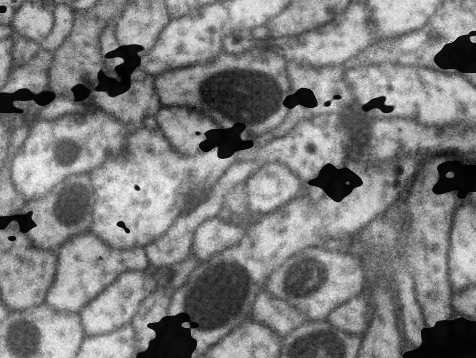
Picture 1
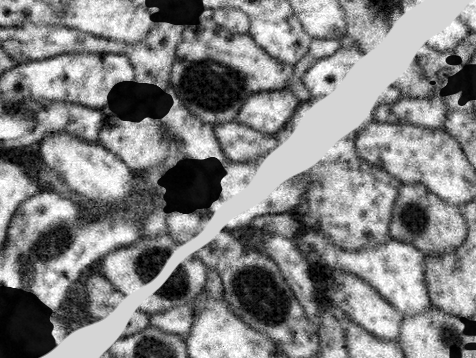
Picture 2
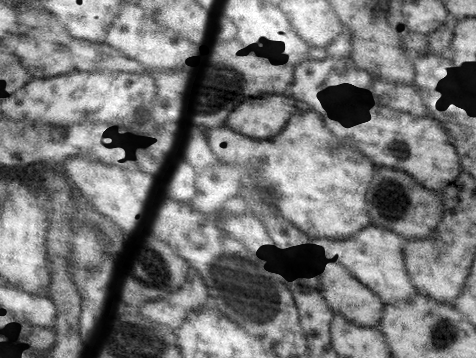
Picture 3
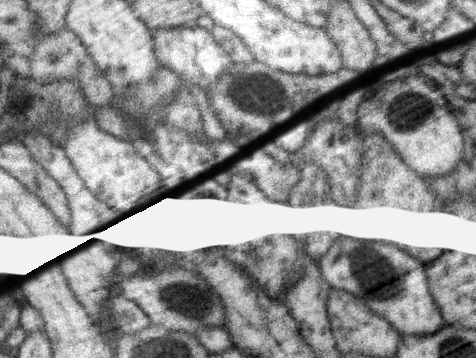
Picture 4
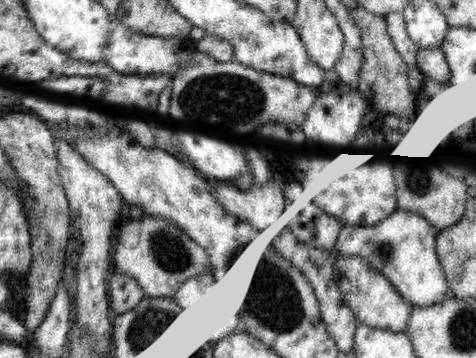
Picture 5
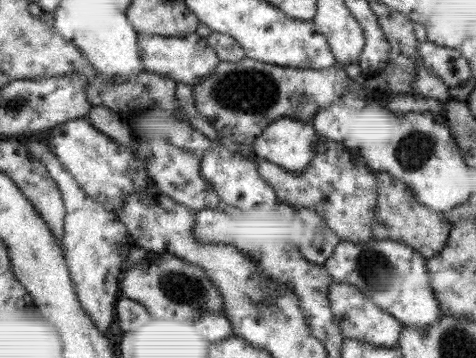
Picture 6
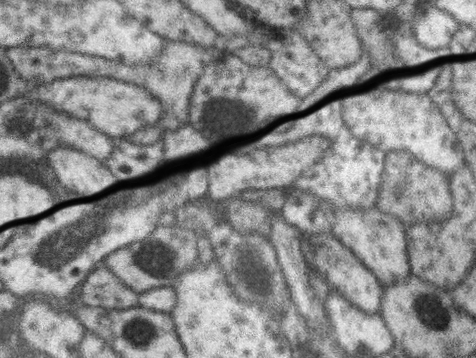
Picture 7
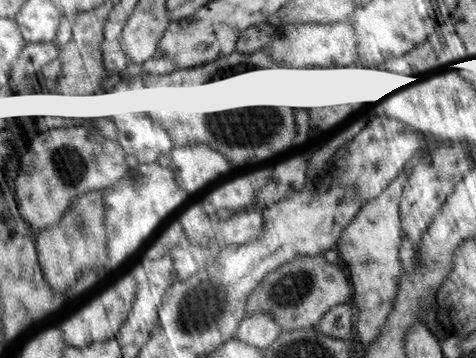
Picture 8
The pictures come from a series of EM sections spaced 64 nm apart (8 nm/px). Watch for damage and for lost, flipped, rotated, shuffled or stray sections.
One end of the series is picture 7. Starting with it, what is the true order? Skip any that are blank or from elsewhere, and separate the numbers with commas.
7, 2, 3, 1, 5, 8, 6, 4

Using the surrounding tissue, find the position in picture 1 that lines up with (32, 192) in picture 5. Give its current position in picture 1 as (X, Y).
(439, 237)

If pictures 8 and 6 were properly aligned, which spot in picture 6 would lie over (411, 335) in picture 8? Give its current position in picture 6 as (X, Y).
(59, 331)

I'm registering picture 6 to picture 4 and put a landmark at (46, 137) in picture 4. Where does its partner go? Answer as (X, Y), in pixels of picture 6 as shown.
(41, 132)

